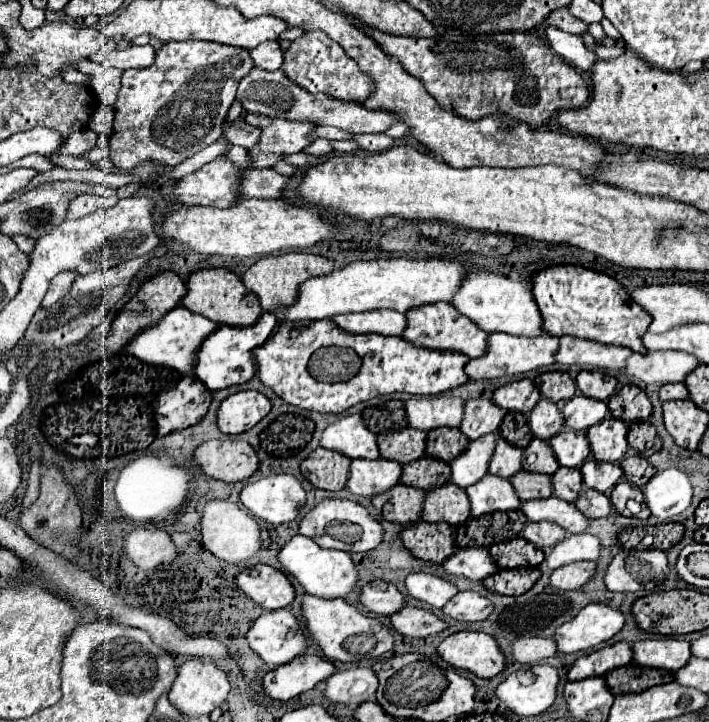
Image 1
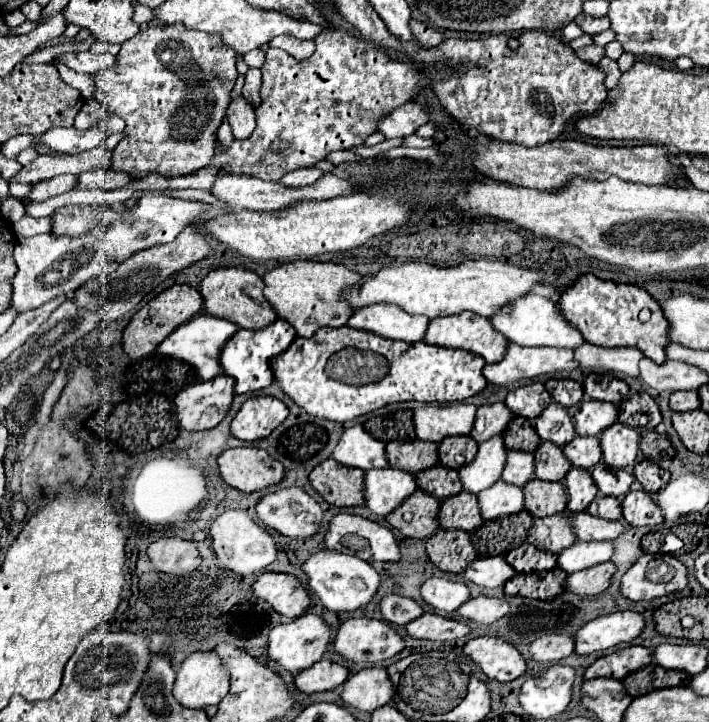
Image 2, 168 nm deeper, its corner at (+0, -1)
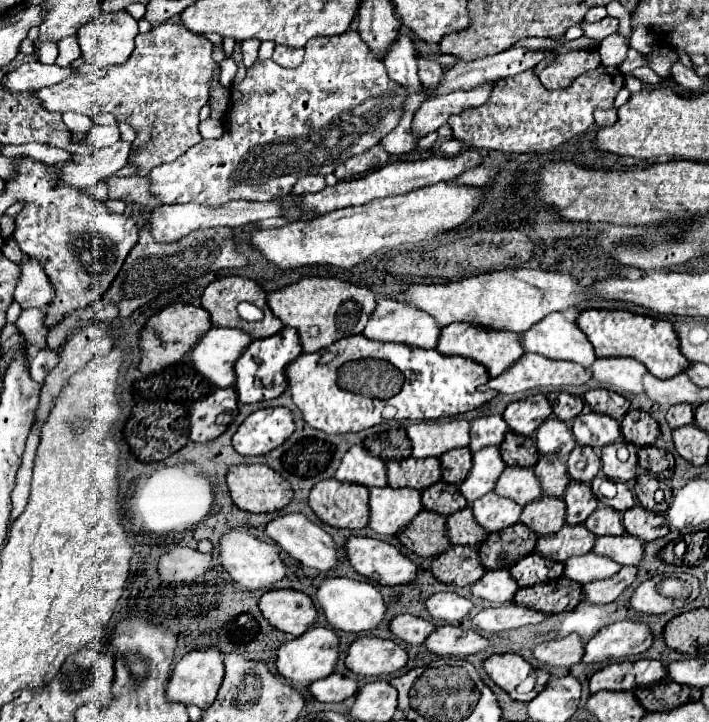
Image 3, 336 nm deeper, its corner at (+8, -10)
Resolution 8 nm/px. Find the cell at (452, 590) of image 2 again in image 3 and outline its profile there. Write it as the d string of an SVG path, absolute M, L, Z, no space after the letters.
M434 593L426 601L426 607L428 607L428 611L434 619L454 623L454 621L464 619L474 605L472 605L470 599L464 599L456 593Z

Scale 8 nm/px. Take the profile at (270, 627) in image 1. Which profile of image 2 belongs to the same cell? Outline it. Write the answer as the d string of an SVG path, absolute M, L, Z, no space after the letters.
M306 612L286 624L278 624L268 634L268 656L276 660L282 668L288 672L298 672L310 668L314 662L322 658L326 652L326 646L330 642L330 628L324 624L324 620L312 612Z

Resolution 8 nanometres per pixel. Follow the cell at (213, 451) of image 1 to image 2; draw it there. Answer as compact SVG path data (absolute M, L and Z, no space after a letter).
M230 448L218 456L220 474L226 484L242 490L254 492L272 484L278 484L284 476L284 466L270 458L262 448Z

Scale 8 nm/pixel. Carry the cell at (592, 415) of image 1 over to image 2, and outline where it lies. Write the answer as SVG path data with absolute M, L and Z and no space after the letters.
M584 400L574 412L574 428L578 436L598 436L618 418L618 406L610 402Z

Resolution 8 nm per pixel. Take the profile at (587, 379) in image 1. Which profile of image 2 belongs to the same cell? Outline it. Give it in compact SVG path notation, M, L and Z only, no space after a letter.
M588 374L584 378L584 392L592 400L620 404L628 396L628 384L610 374Z

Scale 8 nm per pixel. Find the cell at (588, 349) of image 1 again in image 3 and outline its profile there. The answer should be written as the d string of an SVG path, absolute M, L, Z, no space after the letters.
M618 357L618 359L596 359L588 371L594 375L594 379L604 381L612 385L614 391L626 391L626 393L642 393L642 377L646 375L646 367L640 361L634 361L630 357Z

